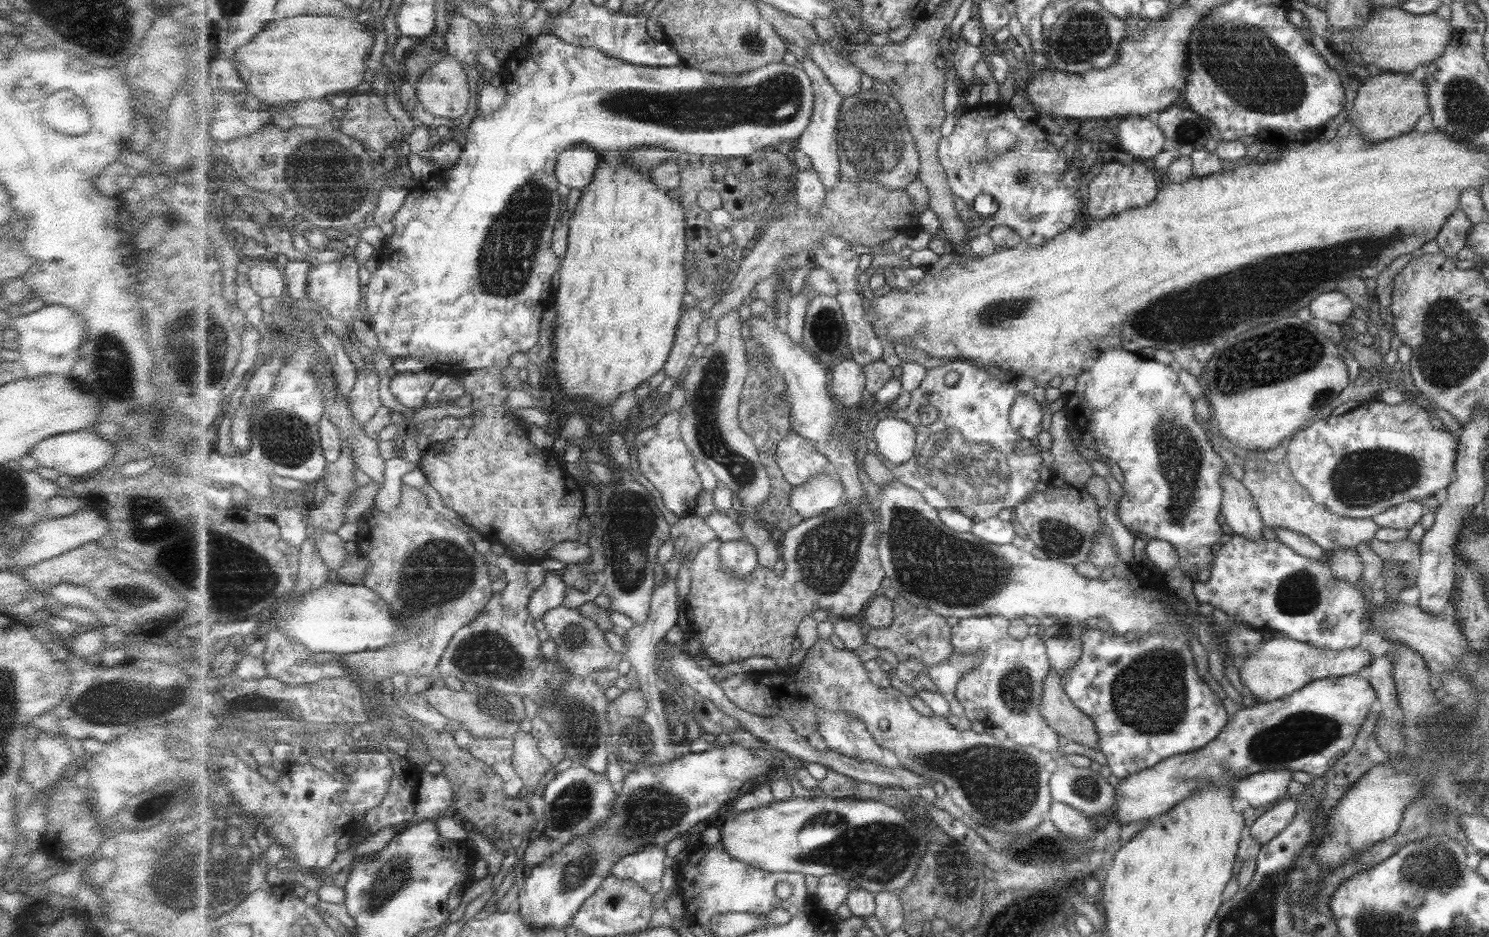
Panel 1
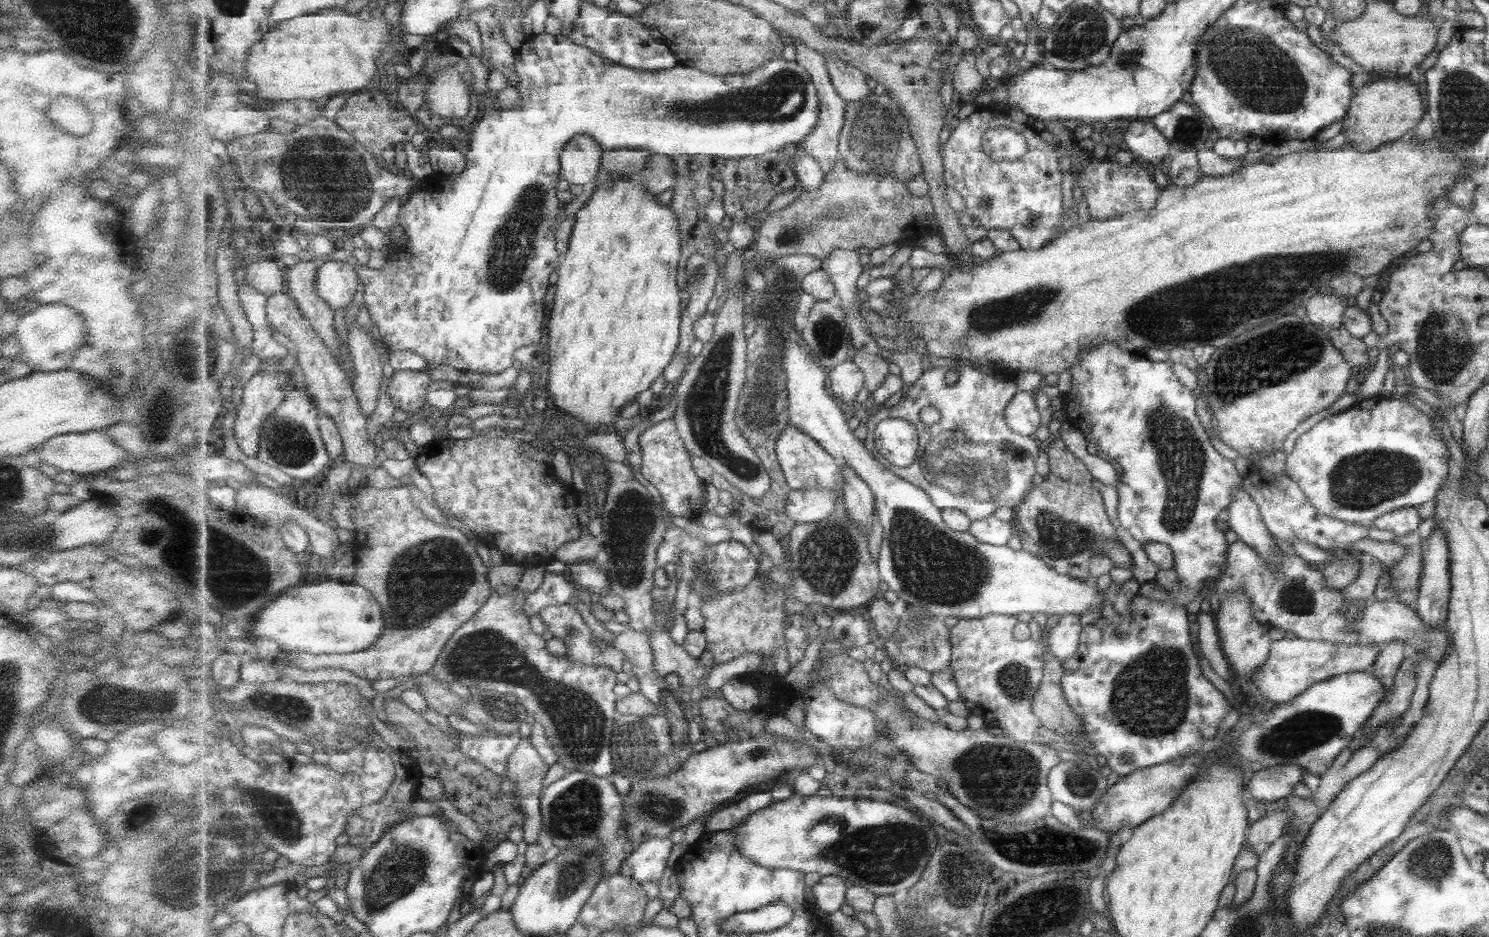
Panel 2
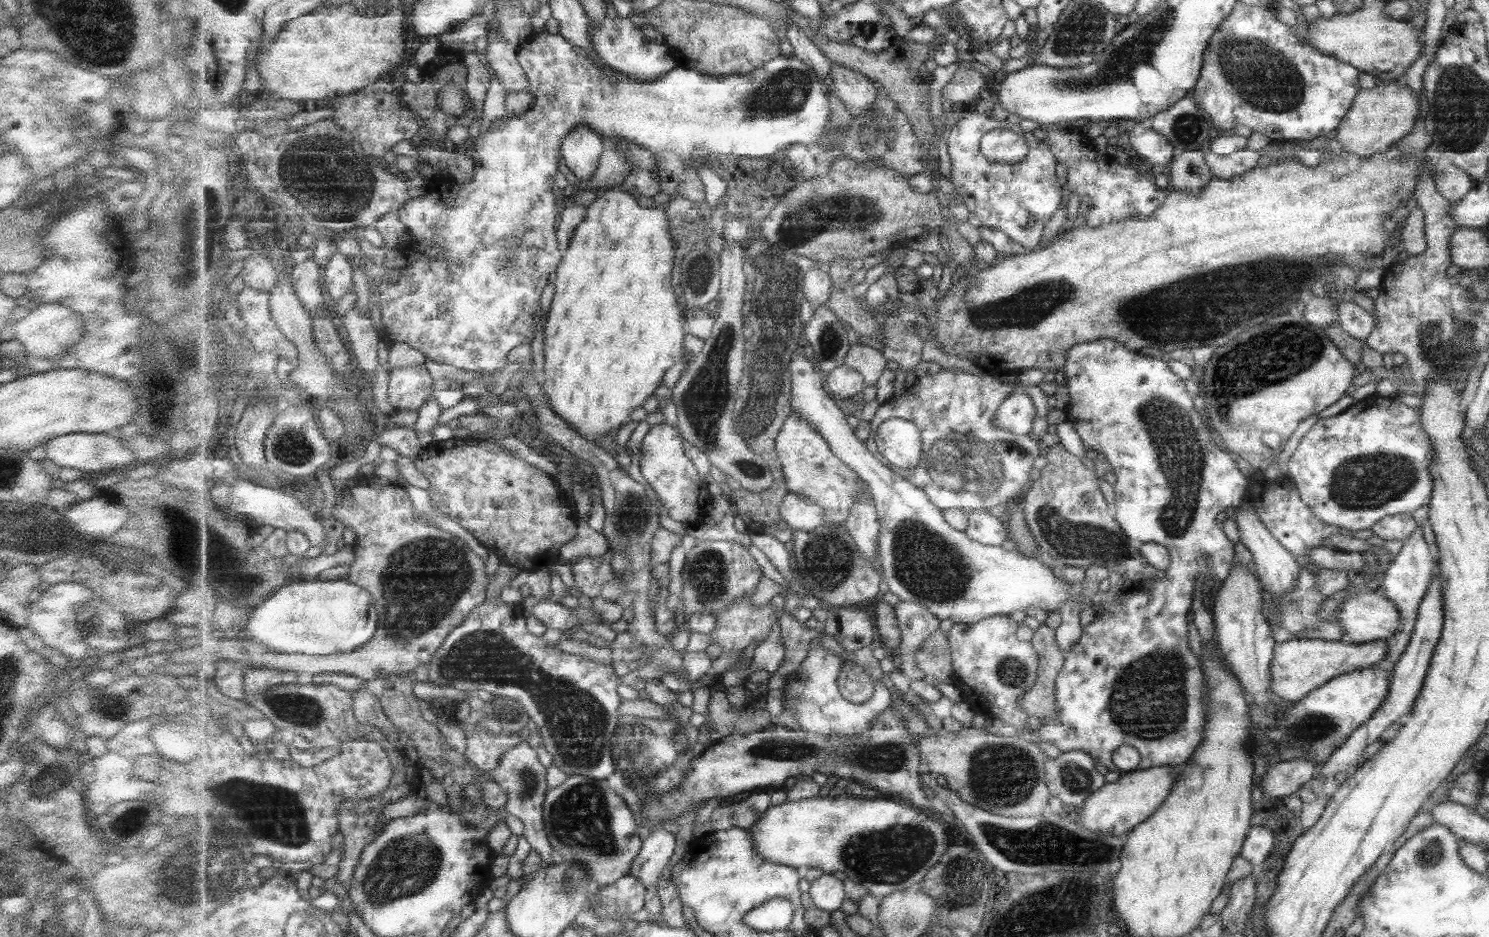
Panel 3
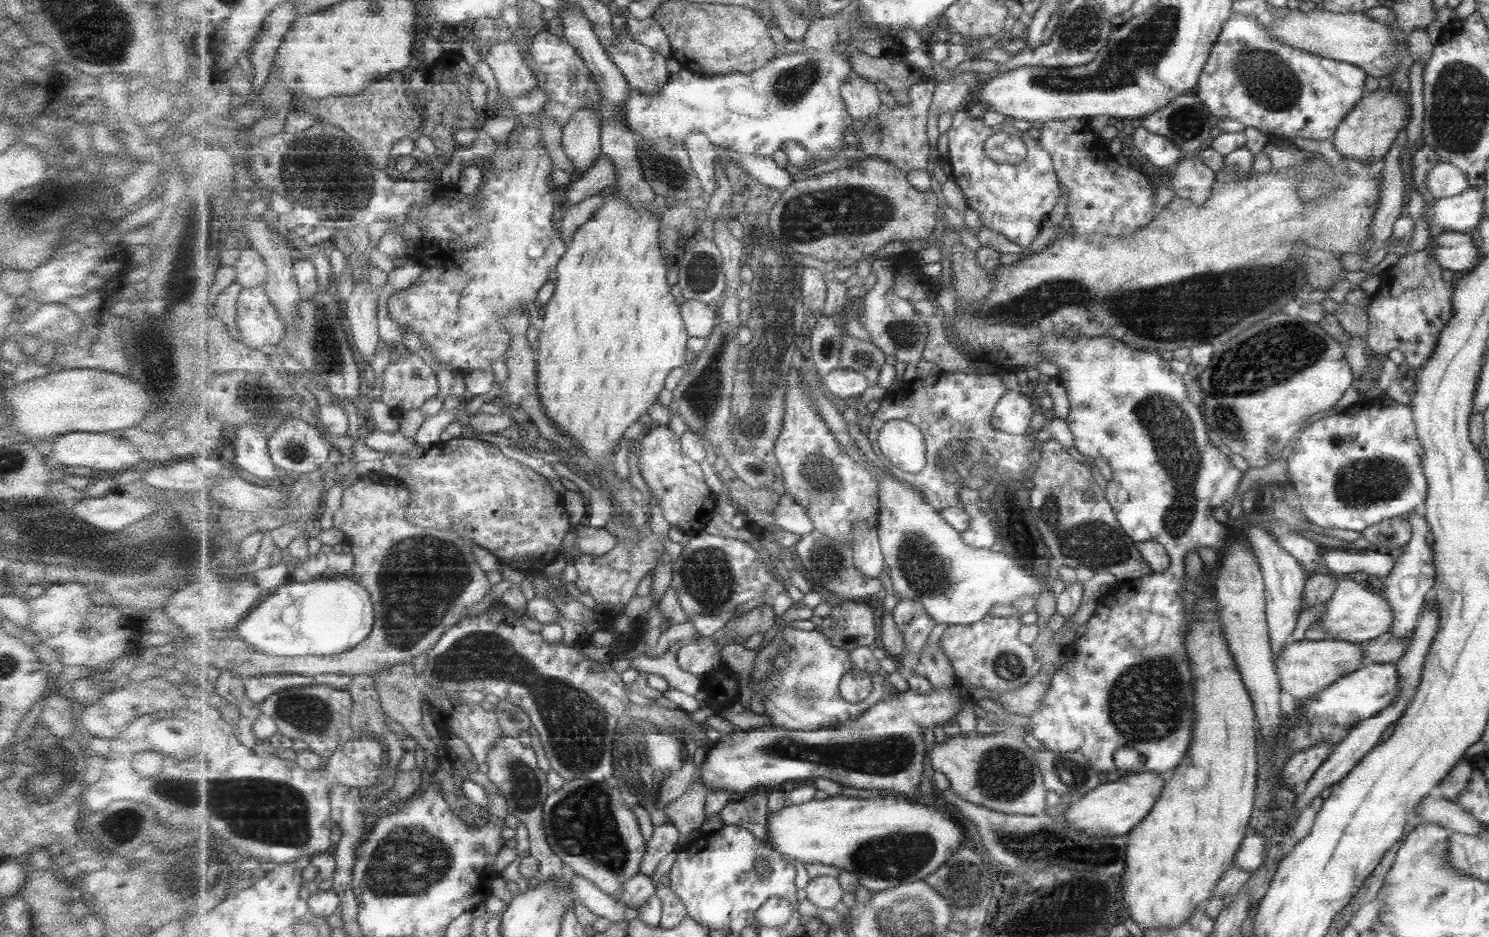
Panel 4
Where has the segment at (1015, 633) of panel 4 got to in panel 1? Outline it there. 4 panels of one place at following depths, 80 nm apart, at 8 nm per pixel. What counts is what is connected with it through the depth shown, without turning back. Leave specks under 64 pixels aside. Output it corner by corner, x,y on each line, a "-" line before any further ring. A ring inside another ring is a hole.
1004,616
960,619
952,627
954,652
961,656
976,654
980,661
959,681
955,697
969,720
979,720
986,728
1001,728
1007,738
1023,746
1037,747
1043,752
1059,753
1061,764
1067,764
1064,753
1058,751
1059,734
1042,715
1042,694
1046,676
1052,666
1047,643
1036,636
1011,638
1011,621

